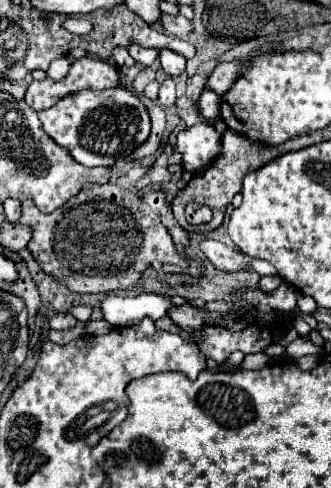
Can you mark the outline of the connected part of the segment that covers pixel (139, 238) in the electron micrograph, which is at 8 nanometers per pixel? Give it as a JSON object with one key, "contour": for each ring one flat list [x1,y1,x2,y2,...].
{"contour":[[85,184,77,196,73,196,65,206,57,210,57,214,43,214,33,204,33,200,25,200,19,222,33,228,33,238,27,248,47,274,57,278,57,282,63,282,73,292,107,294,111,290,127,290,129,286,137,284,137,280,153,262,175,264,185,270,189,268,187,258,177,252,173,236,161,222,161,216,169,210,171,204,165,190,155,190,139,198,131,190,125,190,117,184]]}

